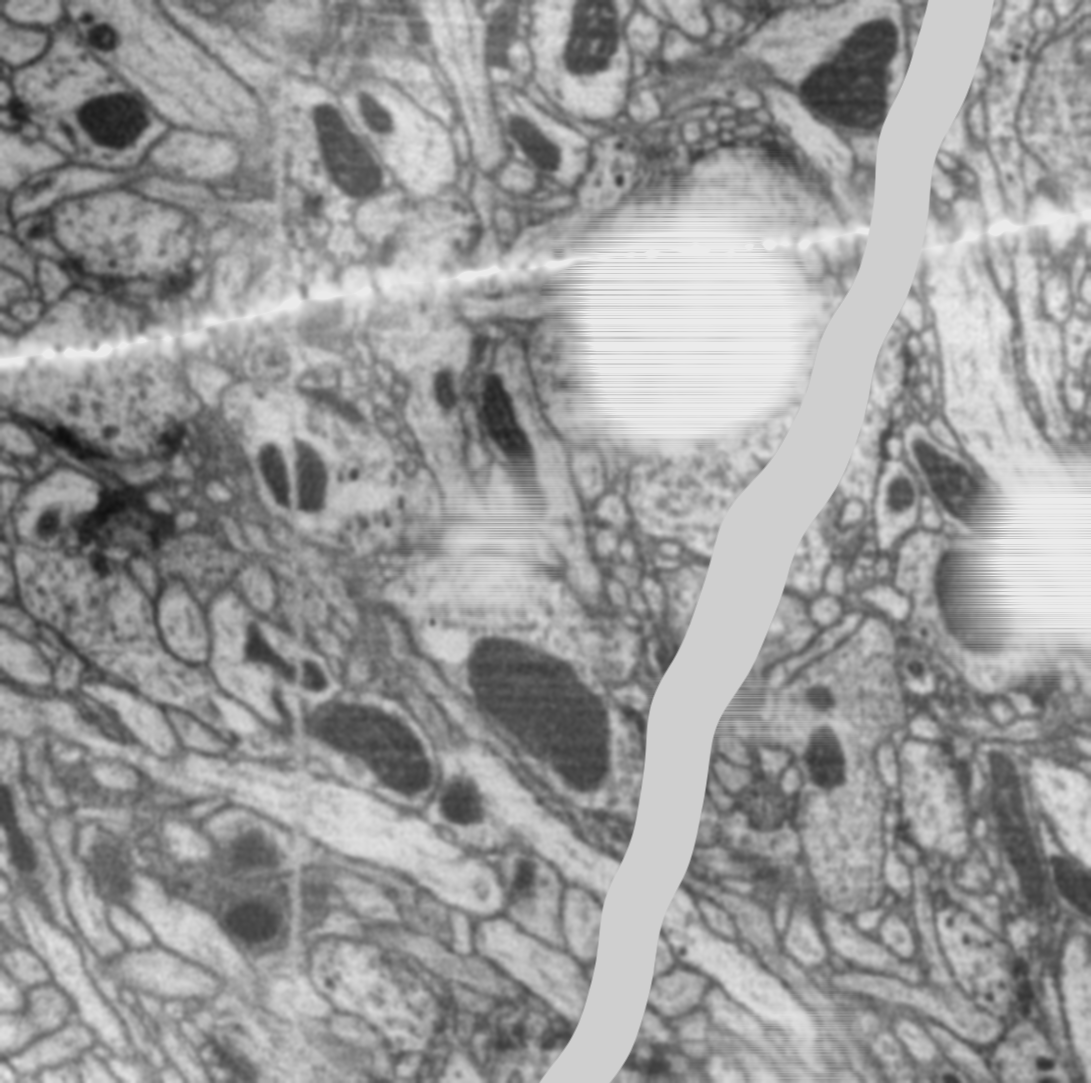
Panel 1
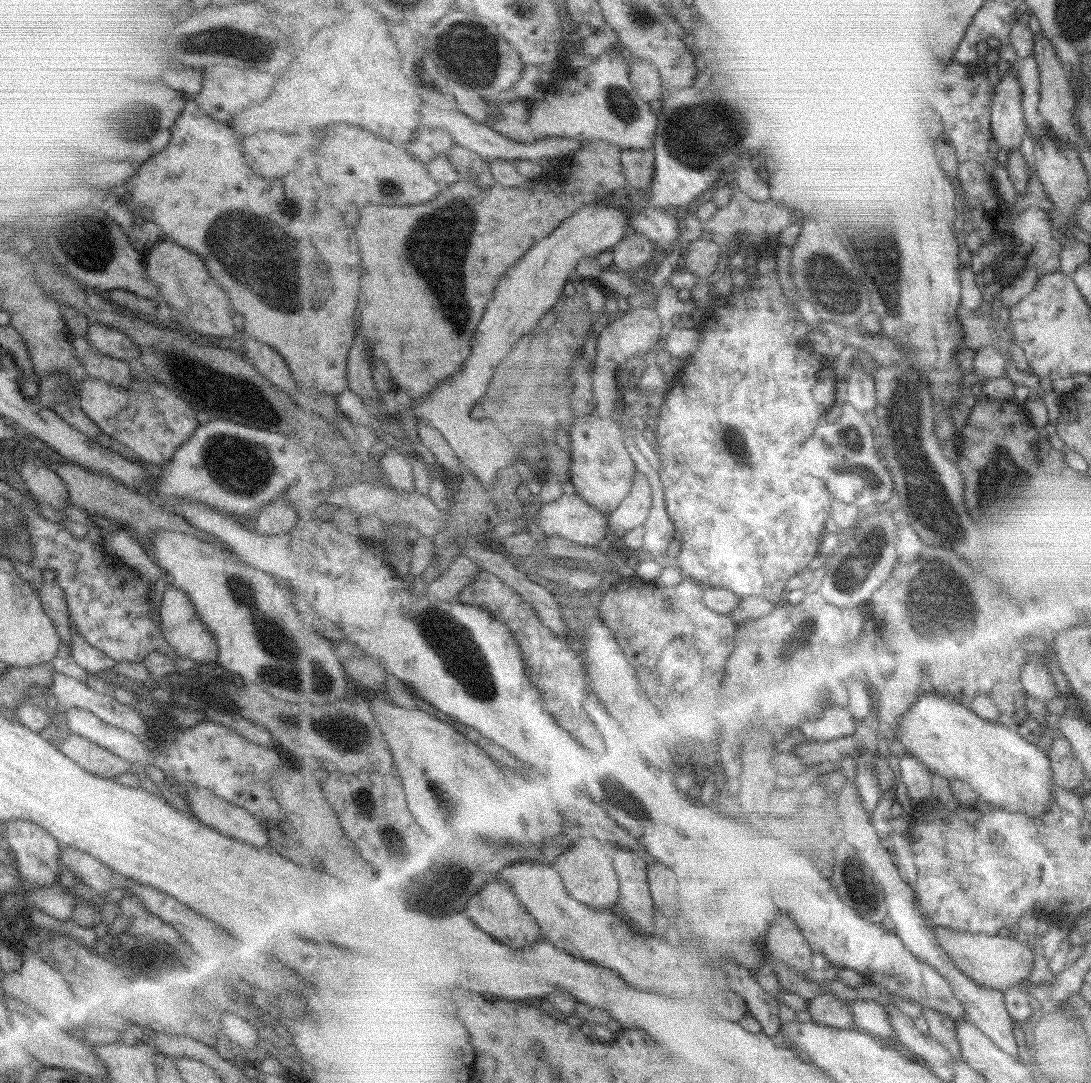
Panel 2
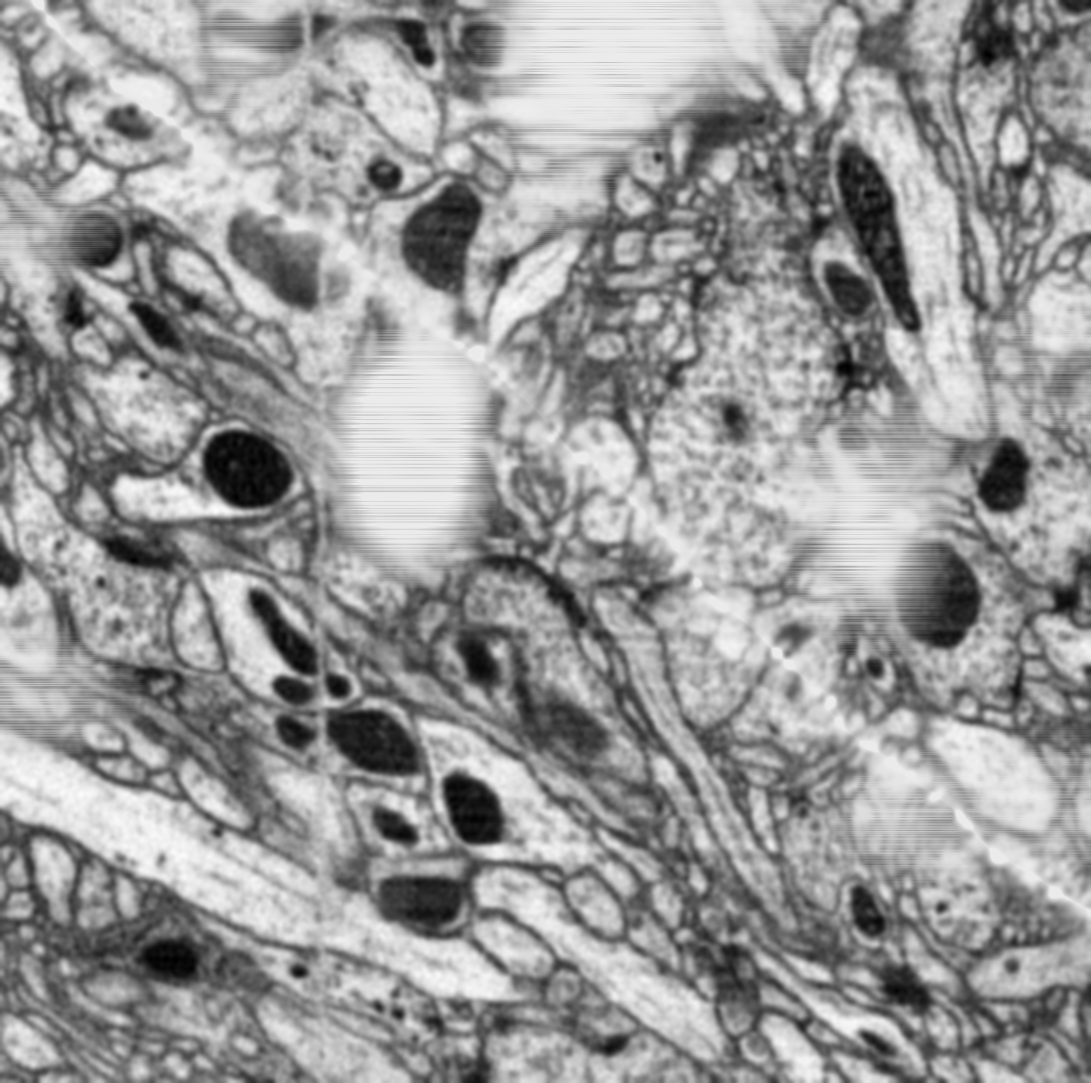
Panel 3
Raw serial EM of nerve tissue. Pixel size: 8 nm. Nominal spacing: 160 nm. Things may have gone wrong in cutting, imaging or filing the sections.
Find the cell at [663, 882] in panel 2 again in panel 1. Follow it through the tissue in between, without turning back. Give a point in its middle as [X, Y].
[721, 922]

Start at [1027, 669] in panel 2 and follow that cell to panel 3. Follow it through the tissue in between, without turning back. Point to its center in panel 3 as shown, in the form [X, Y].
[1051, 700]

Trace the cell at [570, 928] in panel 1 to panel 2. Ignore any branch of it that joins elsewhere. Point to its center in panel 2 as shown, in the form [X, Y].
[588, 869]

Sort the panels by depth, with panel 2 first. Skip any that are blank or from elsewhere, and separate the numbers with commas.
2, 3, 1

